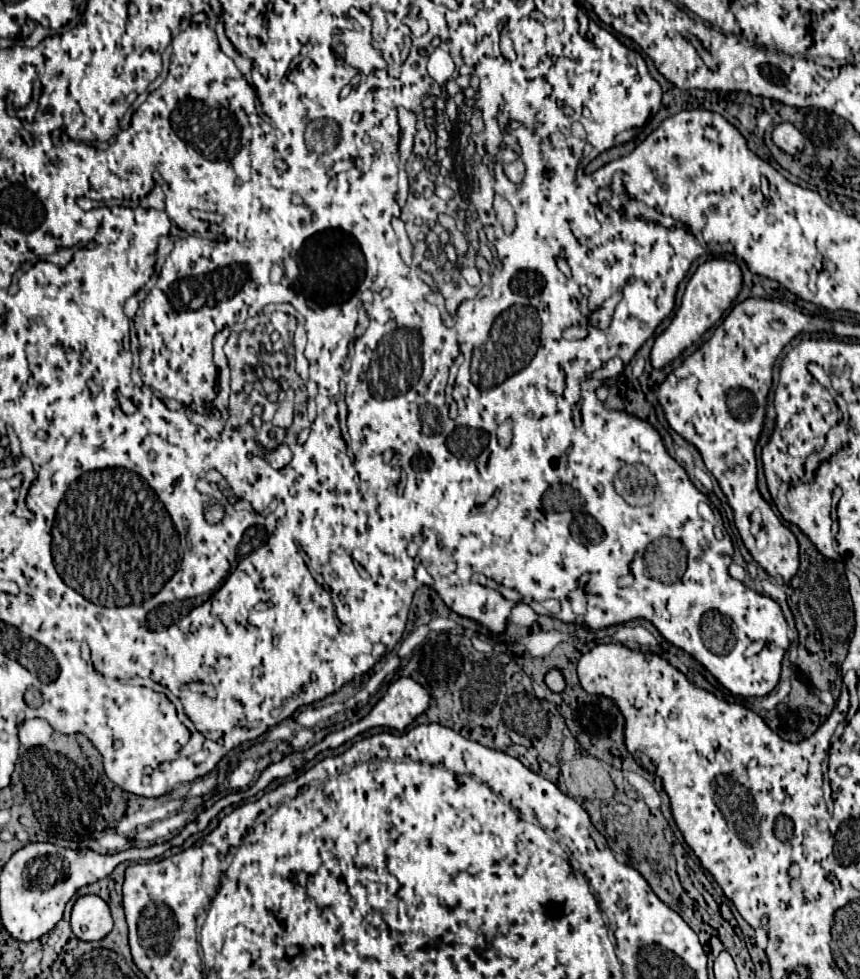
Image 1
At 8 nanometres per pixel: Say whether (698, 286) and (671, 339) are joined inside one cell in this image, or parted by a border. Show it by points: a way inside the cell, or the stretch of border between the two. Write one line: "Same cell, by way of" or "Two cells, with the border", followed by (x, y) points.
Same cell, by way of (682, 332)

